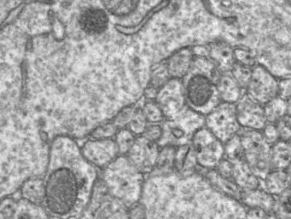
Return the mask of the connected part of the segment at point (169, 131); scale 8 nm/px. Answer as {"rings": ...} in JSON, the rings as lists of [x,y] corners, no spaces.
{"rings":[[[185,105],[177,115],[161,122],[162,134],[155,142],[160,148],[165,146],[177,148],[185,144],[192,144],[194,134],[205,127],[205,122],[204,115]]]}

